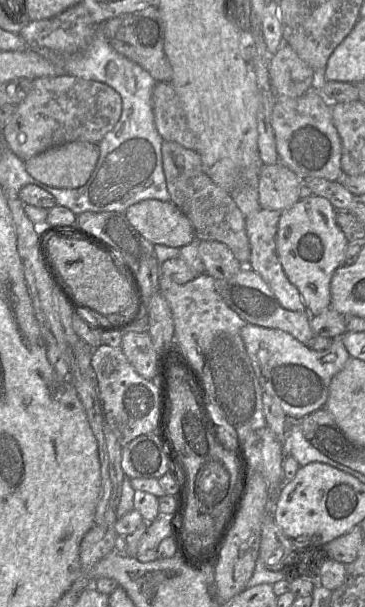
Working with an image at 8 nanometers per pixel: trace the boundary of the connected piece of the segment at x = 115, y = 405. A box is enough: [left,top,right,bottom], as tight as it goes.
[91,344,162,446]

